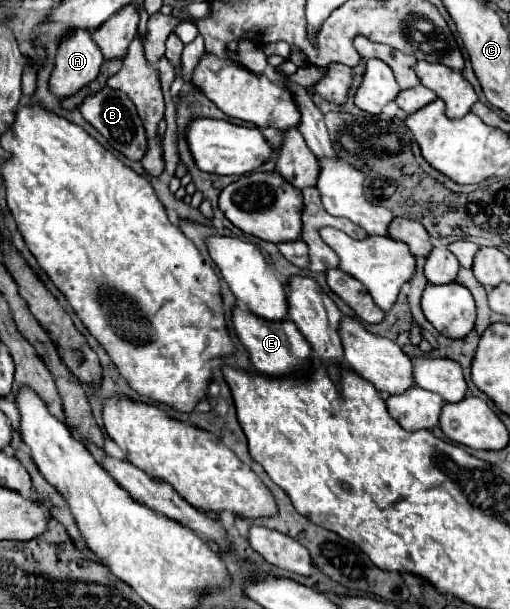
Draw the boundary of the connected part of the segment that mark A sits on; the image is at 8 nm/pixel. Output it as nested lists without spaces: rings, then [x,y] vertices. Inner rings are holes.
[[[78,29],[66,37],[56,49],[56,61],[50,75],[50,91],[66,99],[98,77],[102,53],[94,45],[90,31]]]

